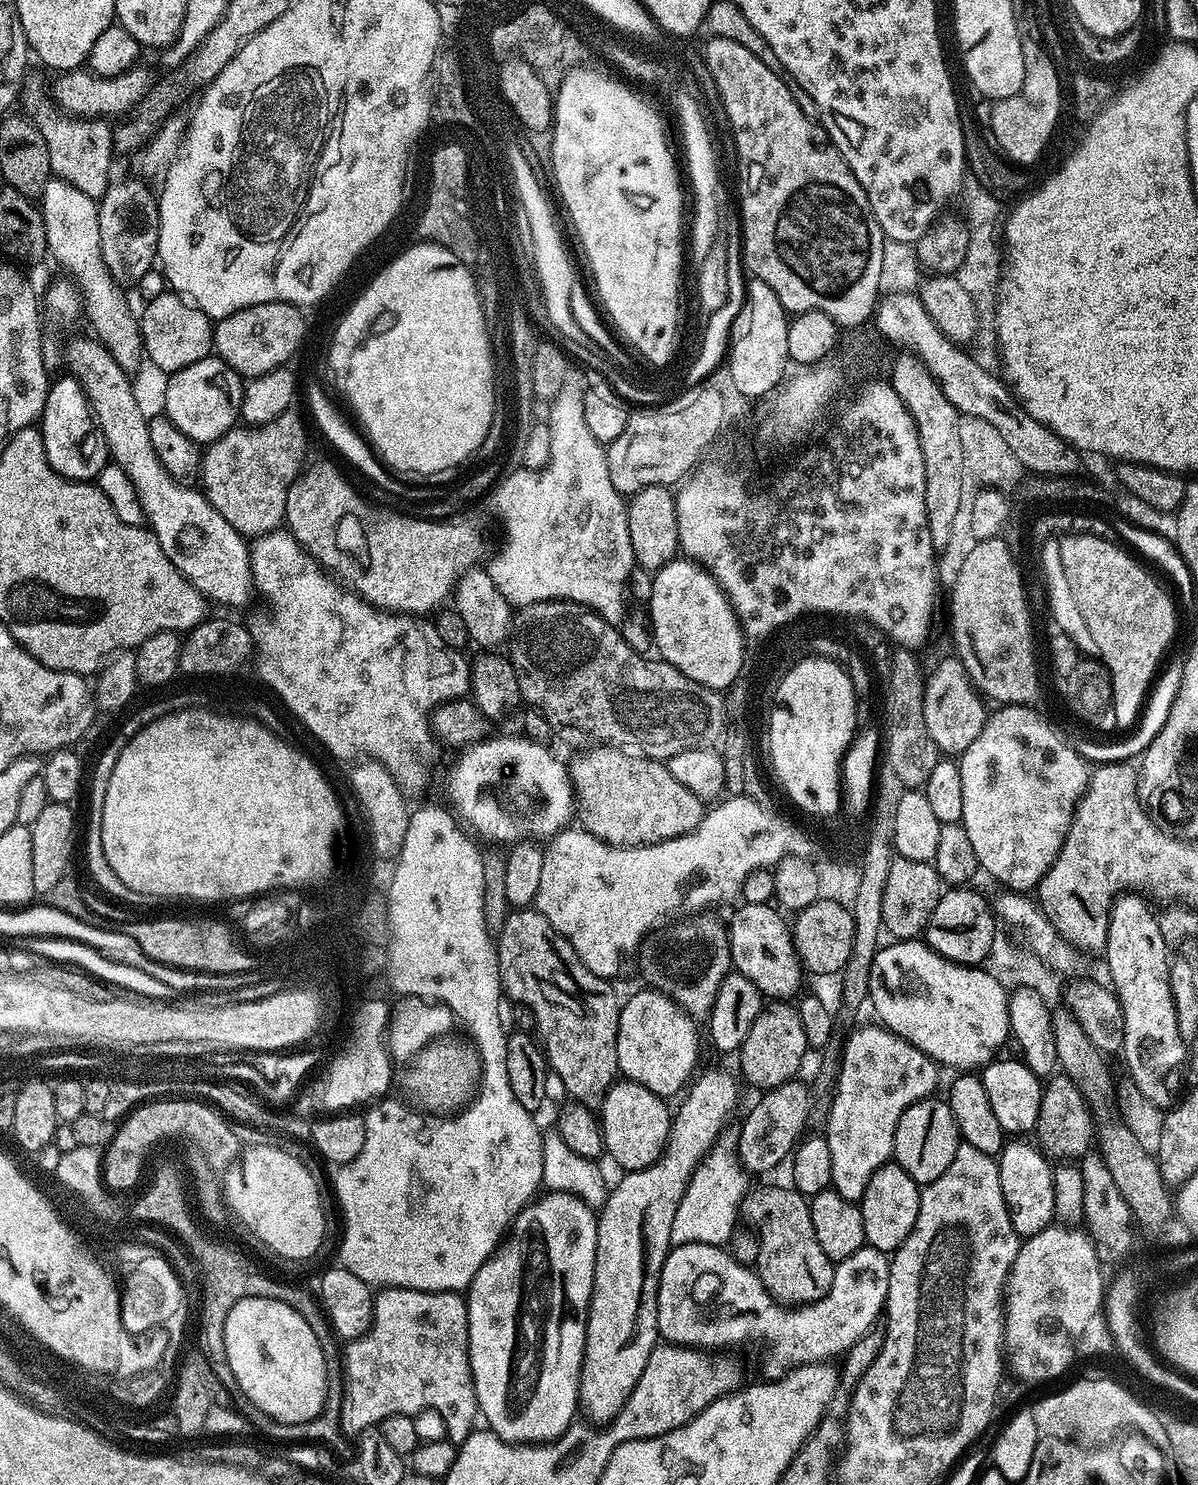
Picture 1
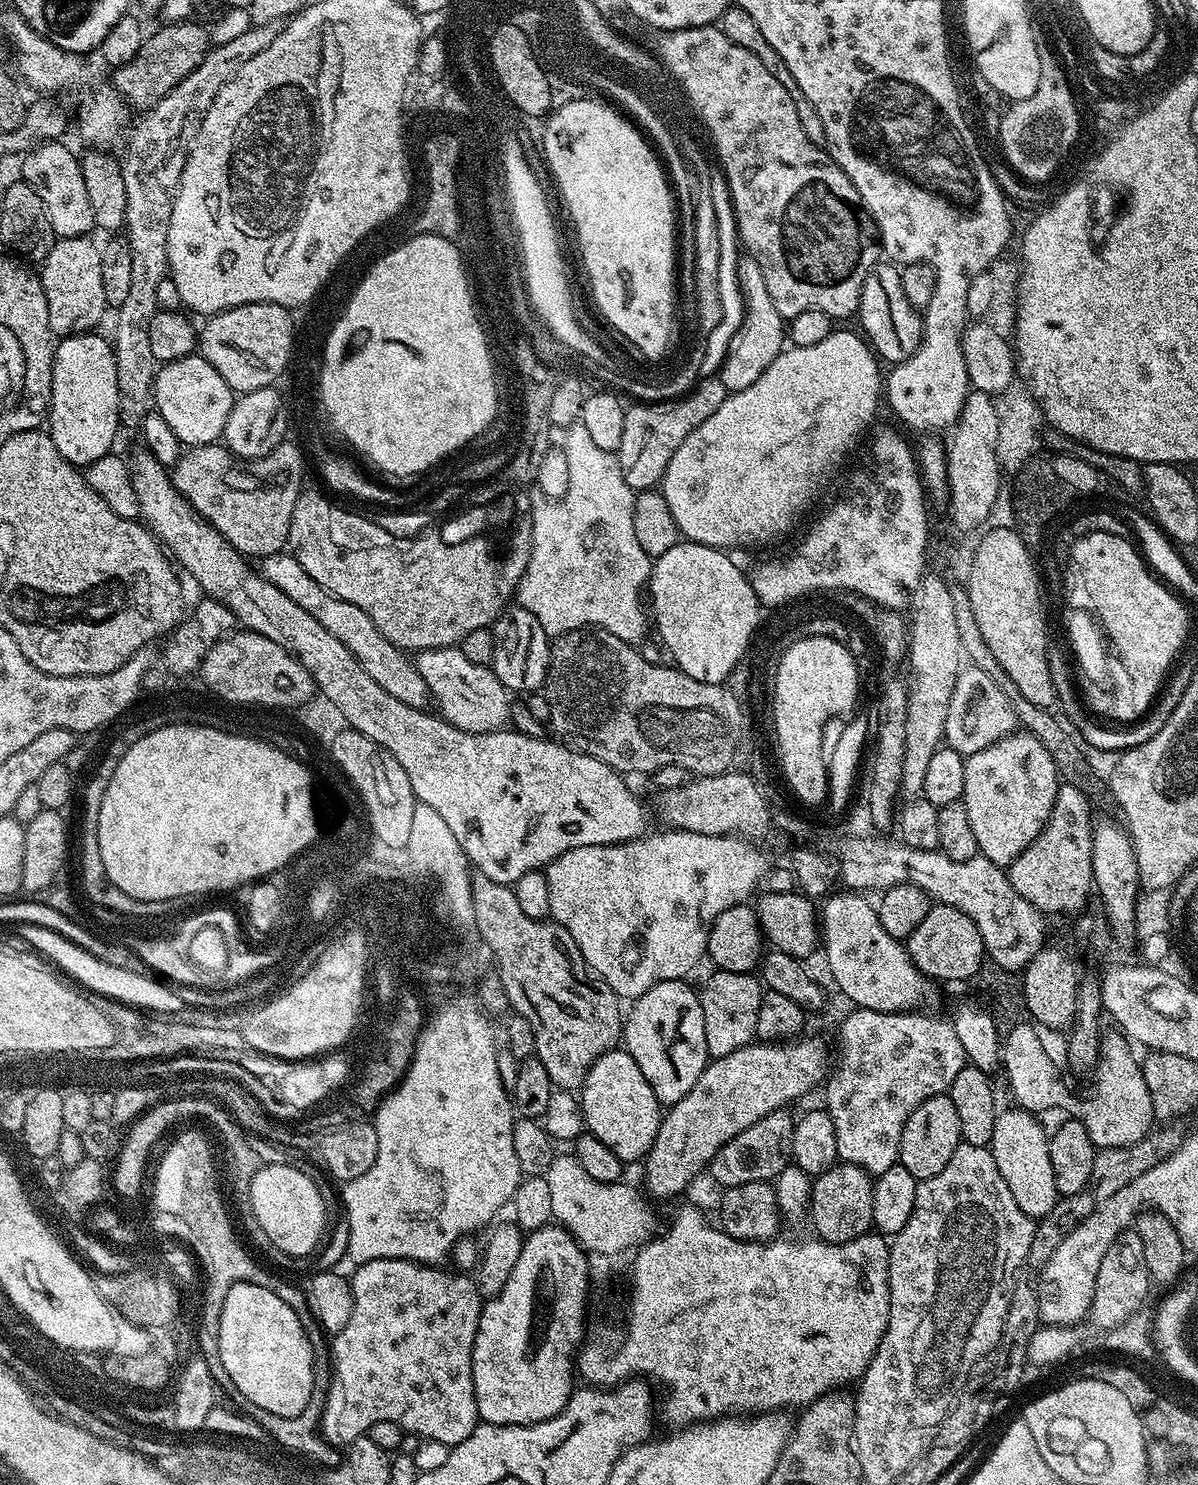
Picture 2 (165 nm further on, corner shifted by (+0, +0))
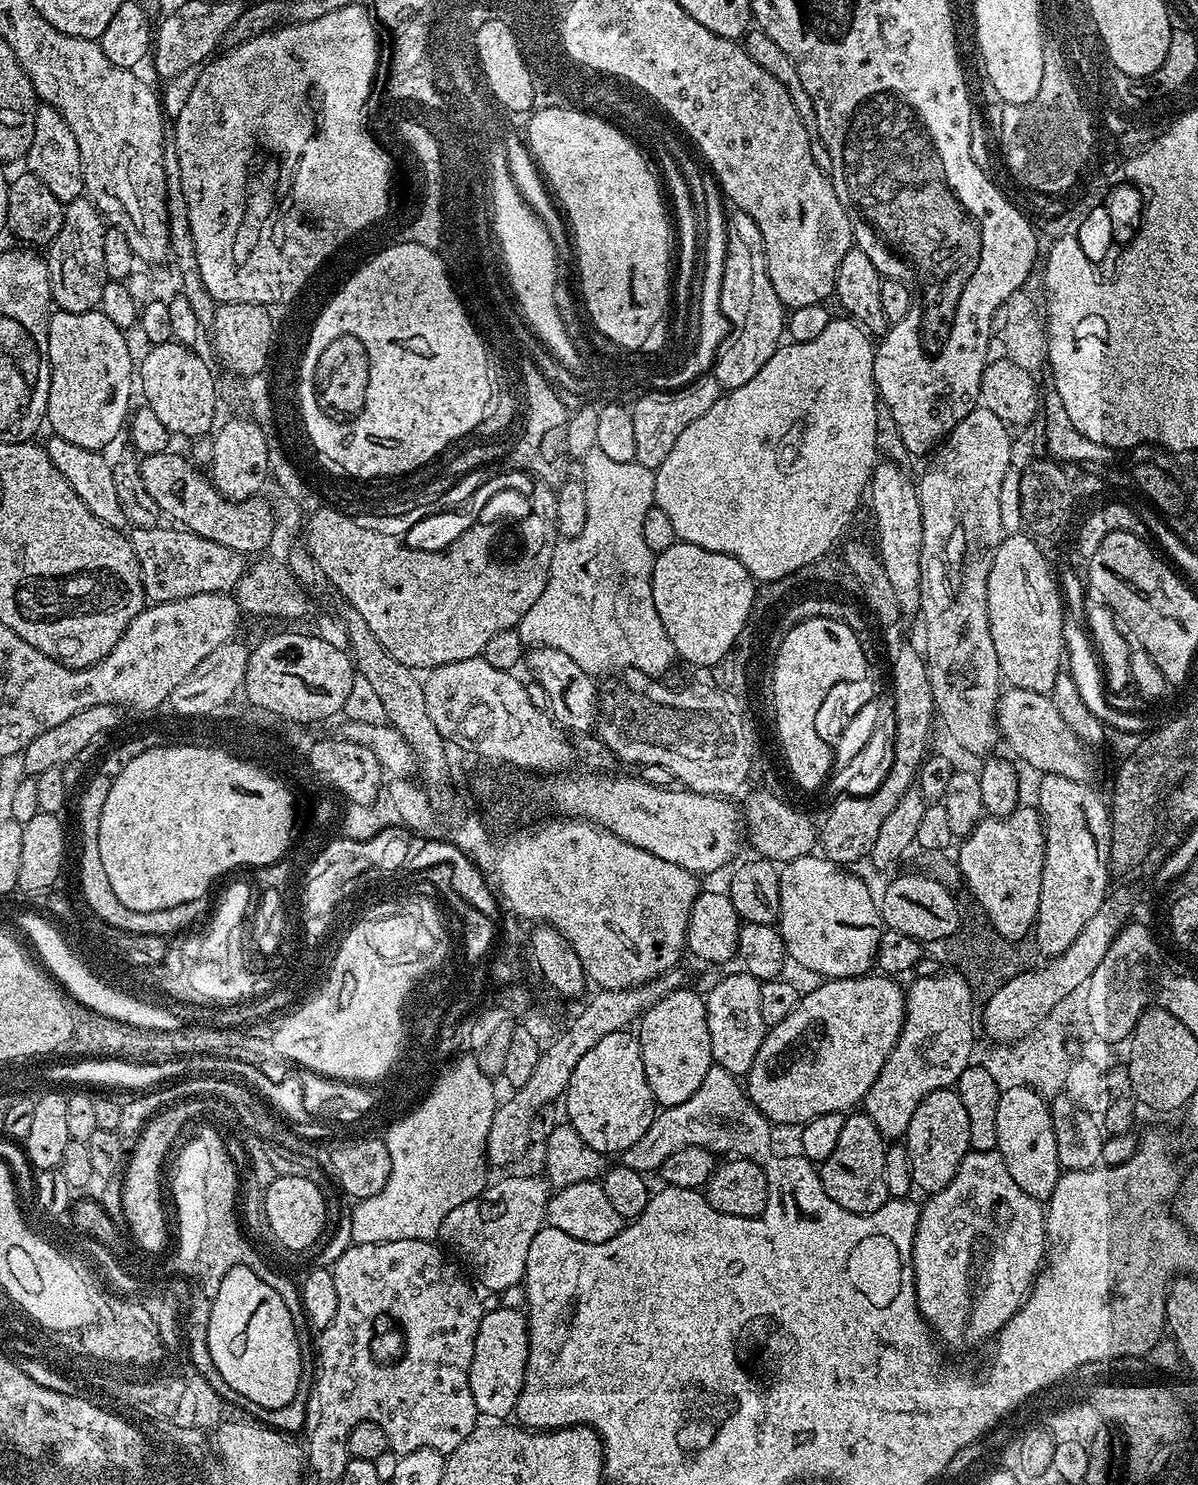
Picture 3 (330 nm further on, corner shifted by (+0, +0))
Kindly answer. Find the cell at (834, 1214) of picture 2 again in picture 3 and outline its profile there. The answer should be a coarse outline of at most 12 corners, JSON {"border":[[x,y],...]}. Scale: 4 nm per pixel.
{"border":[[865,1112],[845,1115],[824,1192],[854,1214],[890,1199],[886,1137]]}

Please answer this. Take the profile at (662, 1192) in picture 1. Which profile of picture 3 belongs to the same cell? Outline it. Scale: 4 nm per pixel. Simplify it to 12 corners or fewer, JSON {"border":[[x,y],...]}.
{"border":[[887,974],[825,979],[746,1077],[773,1125],[847,1113],[904,1025]]}

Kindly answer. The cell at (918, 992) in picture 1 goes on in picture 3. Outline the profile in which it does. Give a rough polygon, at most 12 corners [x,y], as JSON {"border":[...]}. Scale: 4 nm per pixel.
{"border":[[820,854],[780,868],[779,927],[820,932],[800,964],[841,980],[873,967],[877,897]]}

